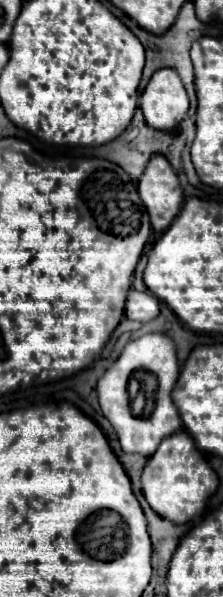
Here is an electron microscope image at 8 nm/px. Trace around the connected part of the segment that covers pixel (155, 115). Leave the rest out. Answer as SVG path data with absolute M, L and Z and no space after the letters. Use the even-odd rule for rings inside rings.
M160 68L152 74L140 96L140 108L148 126L156 130L170 130L178 126L188 112L188 96L174 68Z

